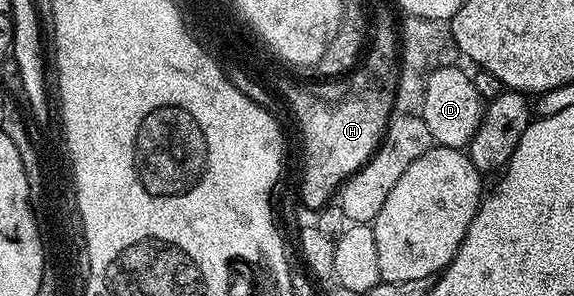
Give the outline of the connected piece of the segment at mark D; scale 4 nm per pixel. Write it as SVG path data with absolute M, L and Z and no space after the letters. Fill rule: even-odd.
M444 63L425 77L419 109L421 121L427 123L427 131L431 131L434 146L464 150L481 125L483 98L475 91L475 83L468 72L465 74L450 63Z

